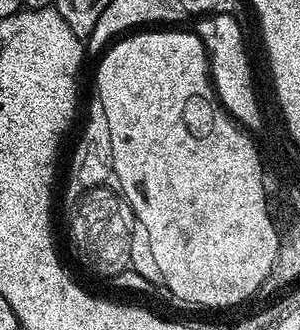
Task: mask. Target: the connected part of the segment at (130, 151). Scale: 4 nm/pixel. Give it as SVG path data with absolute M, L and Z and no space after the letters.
M139 30L126 38L114 41L102 53L103 61L93 78L93 88L103 88L103 108L106 108L107 119L110 120L111 140L115 140L115 168L119 168L119 180L123 180L123 188L127 188L123 196L134 212L134 216L143 216L143 224L147 224L147 232L151 232L151 248L155 248L155 260L159 260L159 268L163 268L163 276L167 276L167 284L171 284L171 292L179 292L179 302L194 306L203 300L203 310L213 308L231 308L244 300L250 301L251 288L263 280L263 272L271 268L271 256L275 256L275 232L271 232L271 224L267 224L267 216L263 216L263 192L259 192L259 164L255 164L255 152L251 152L251 144L231 128L228 120L219 116L219 108L215 108L215 100L211 100L211 91L207 80L203 80L203 72L207 69L207 51L201 38L194 30L187 32L151 32L155 30Z

